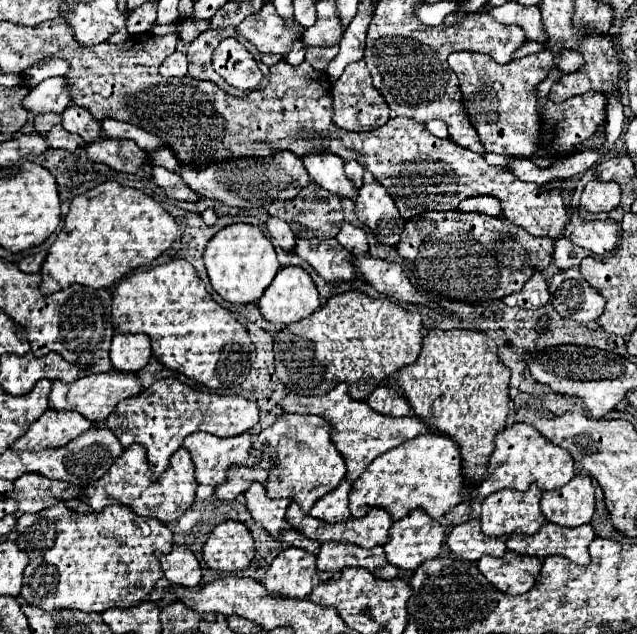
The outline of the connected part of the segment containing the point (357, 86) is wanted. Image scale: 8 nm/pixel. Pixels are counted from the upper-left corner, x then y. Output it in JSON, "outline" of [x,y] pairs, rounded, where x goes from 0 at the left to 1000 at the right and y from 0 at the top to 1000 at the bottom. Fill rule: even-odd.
{"outline":[[[559,96],[549,99],[534,125],[521,131],[521,153],[524,153],[524,169],[521,169],[521,191],[543,207],[584,207],[597,197],[603,197],[612,185],[612,172],[603,159],[603,153],[587,140],[581,112],[575,106],[575,96]]]}

